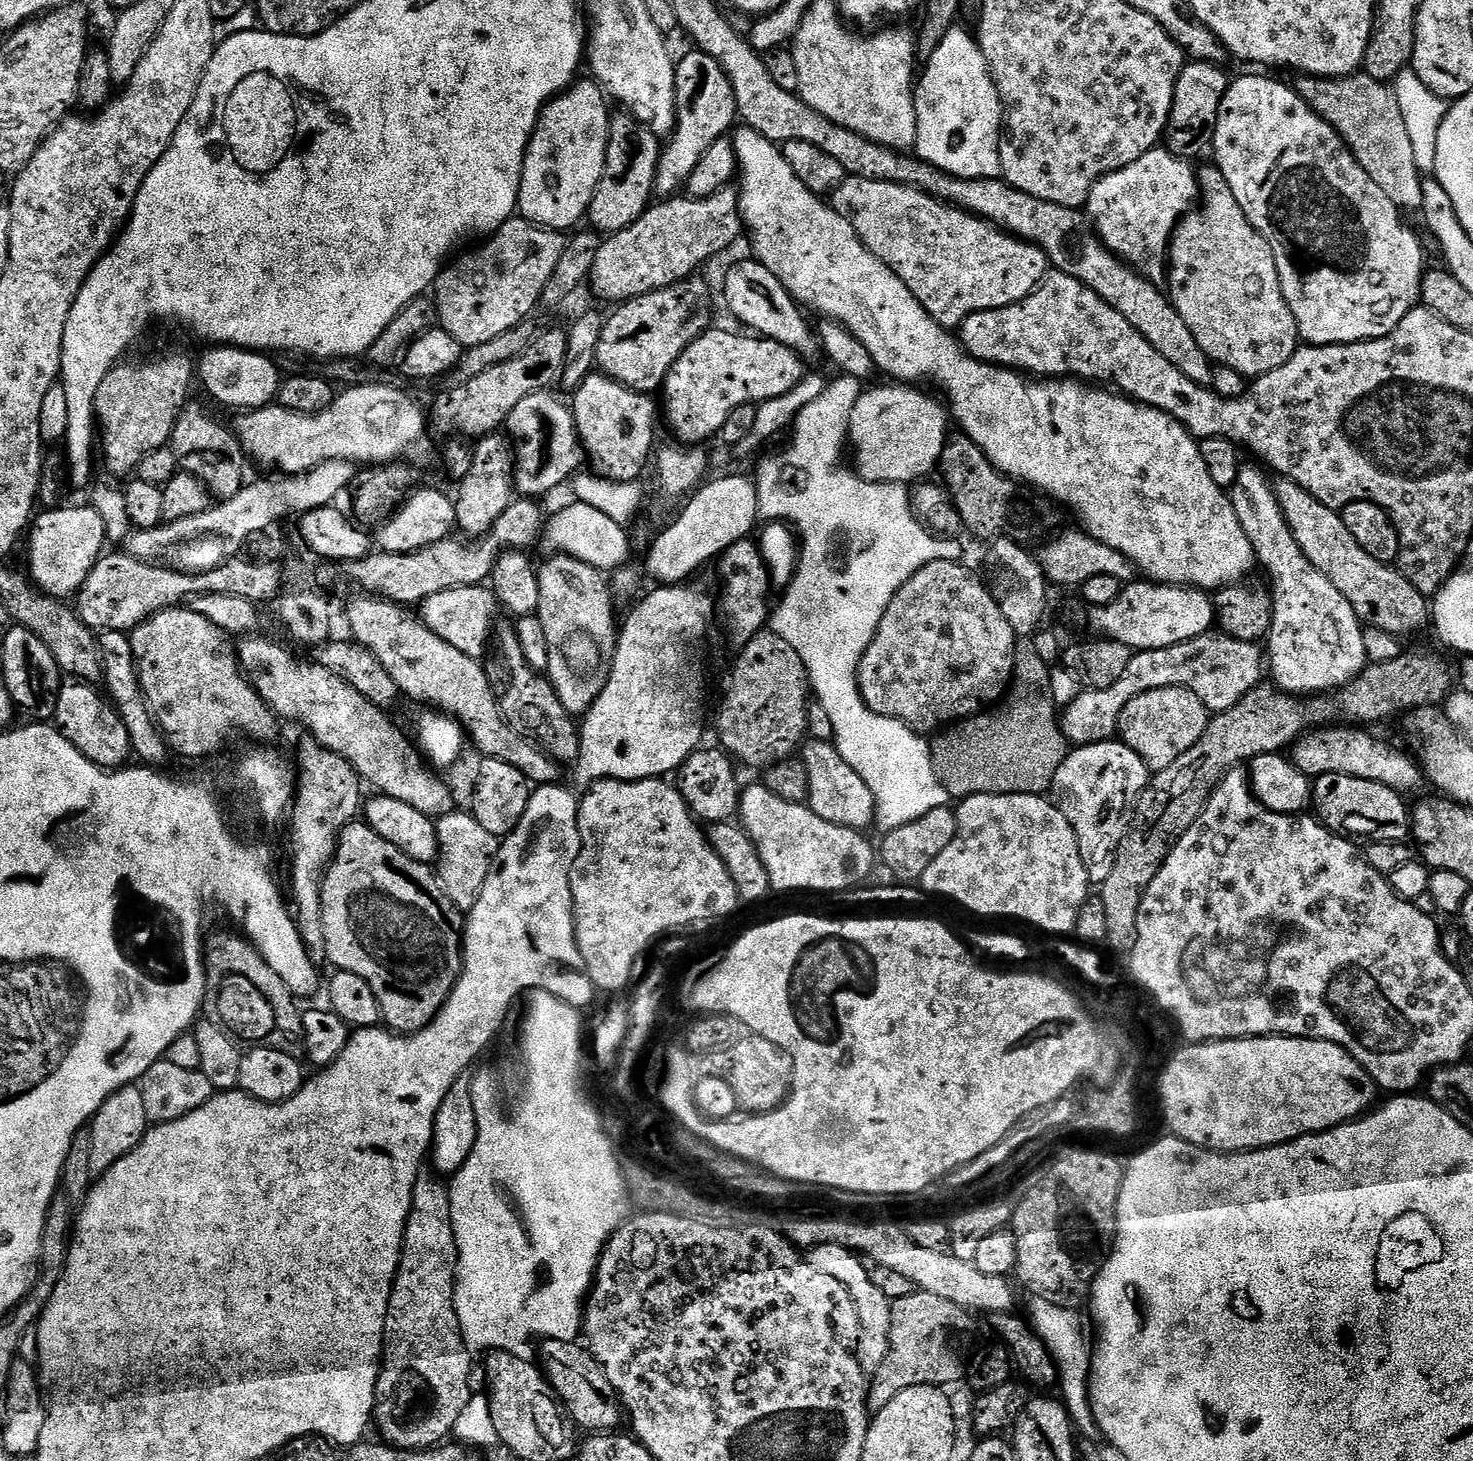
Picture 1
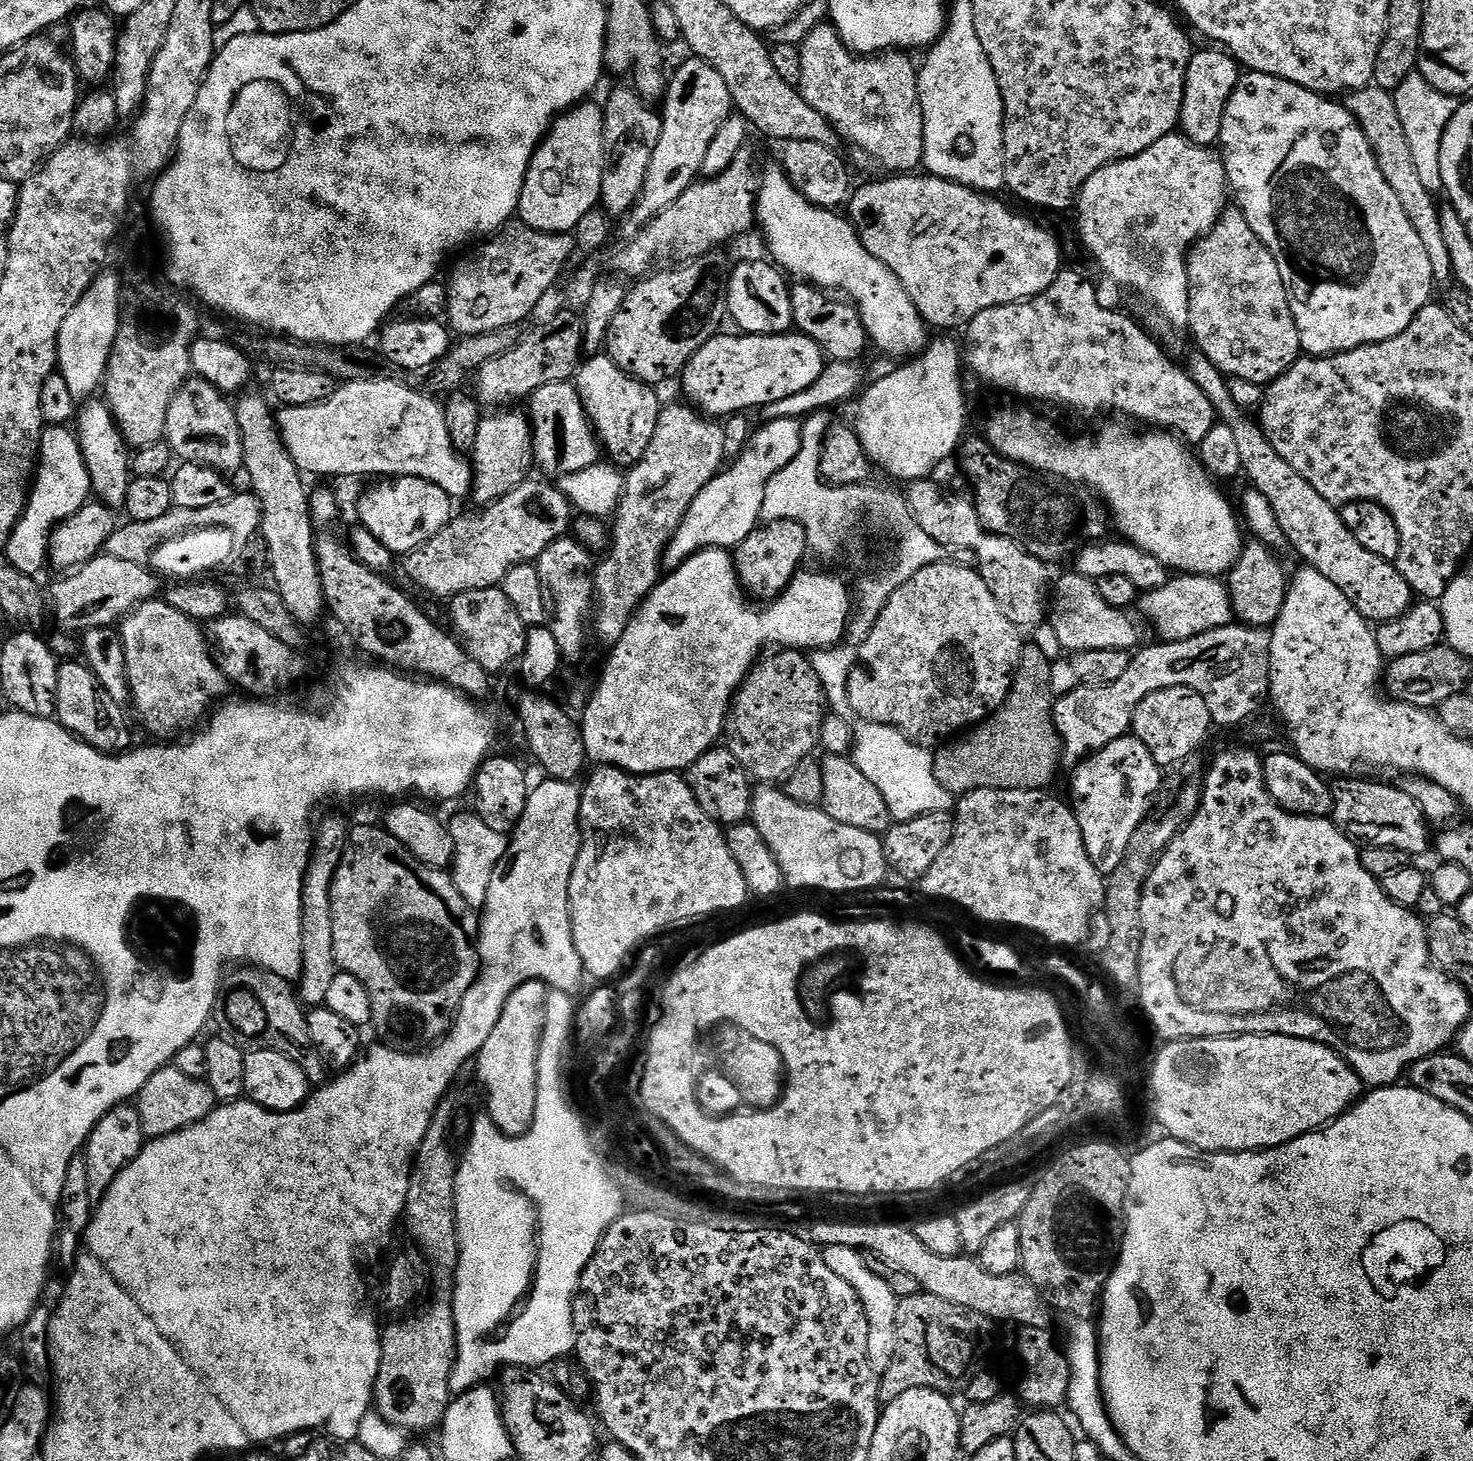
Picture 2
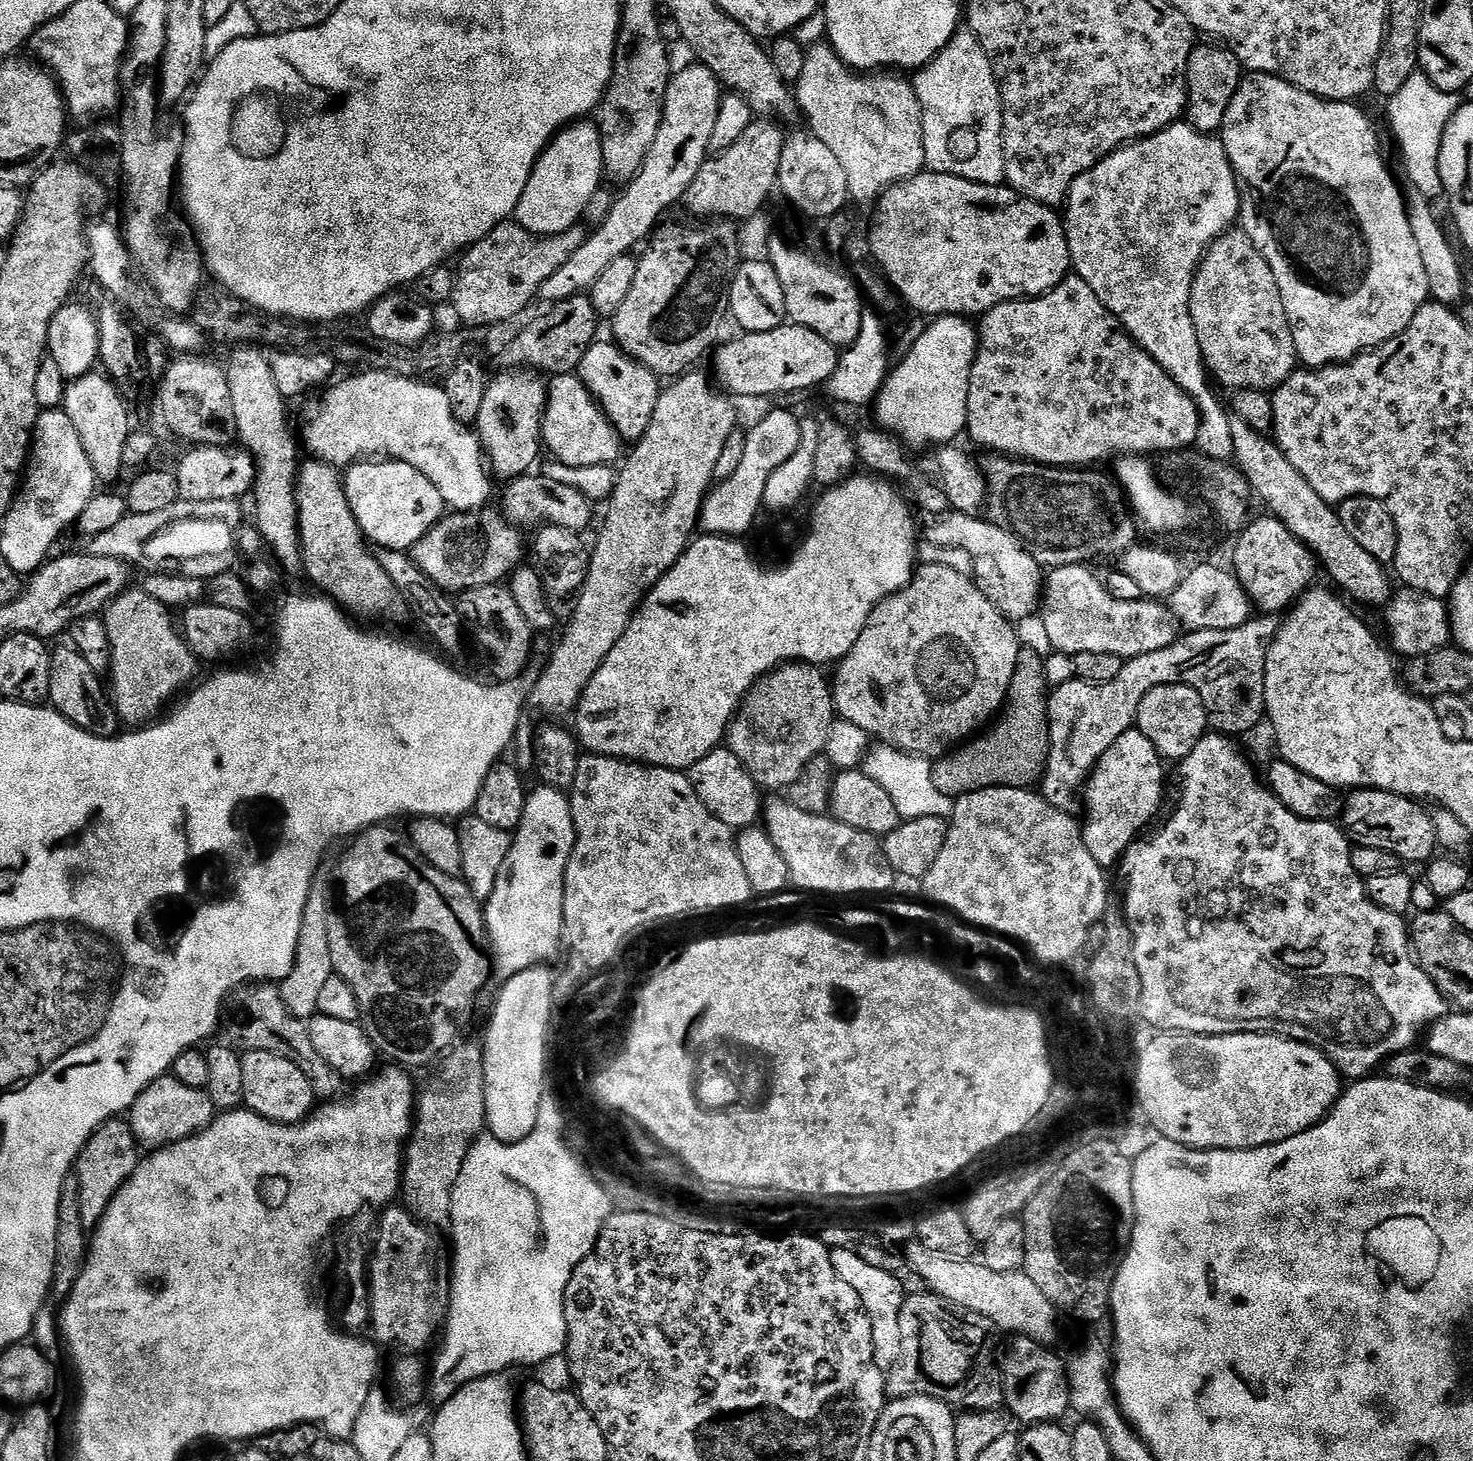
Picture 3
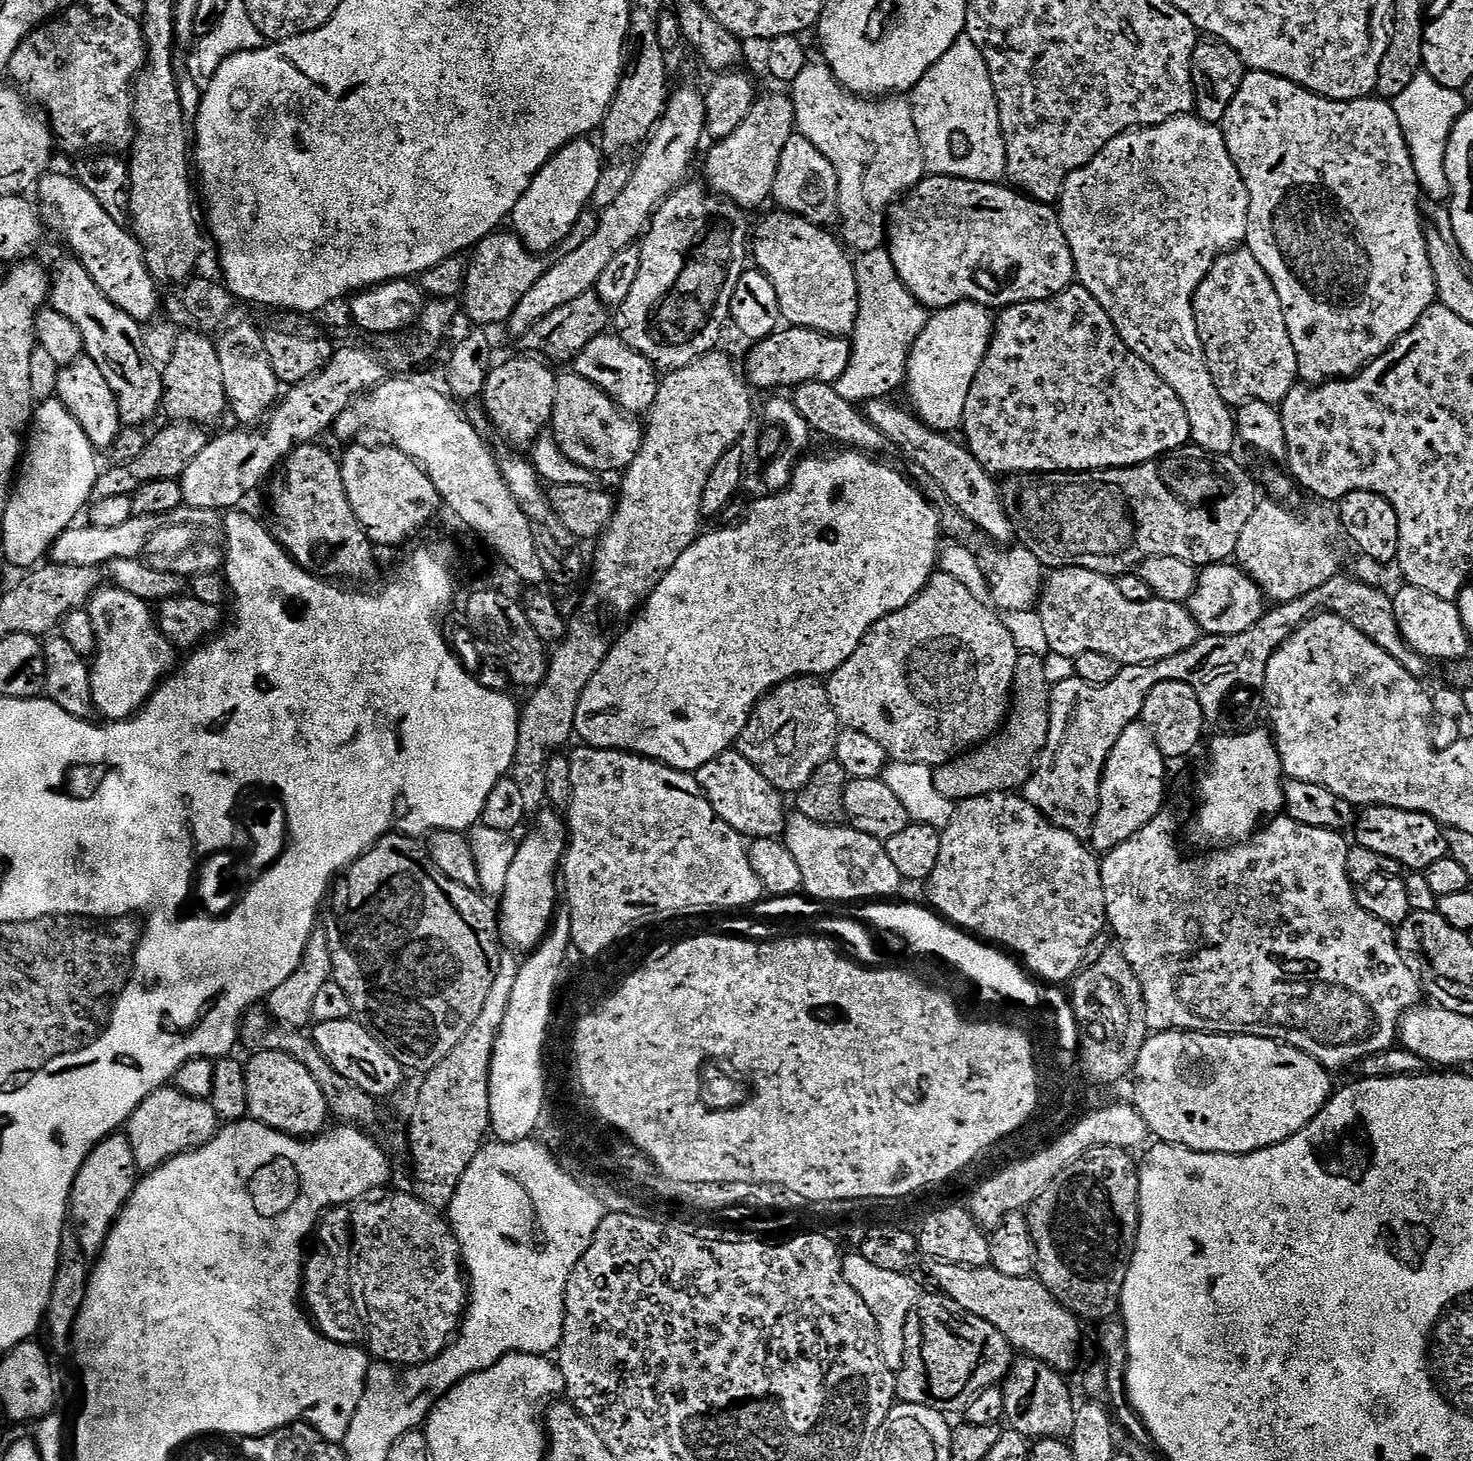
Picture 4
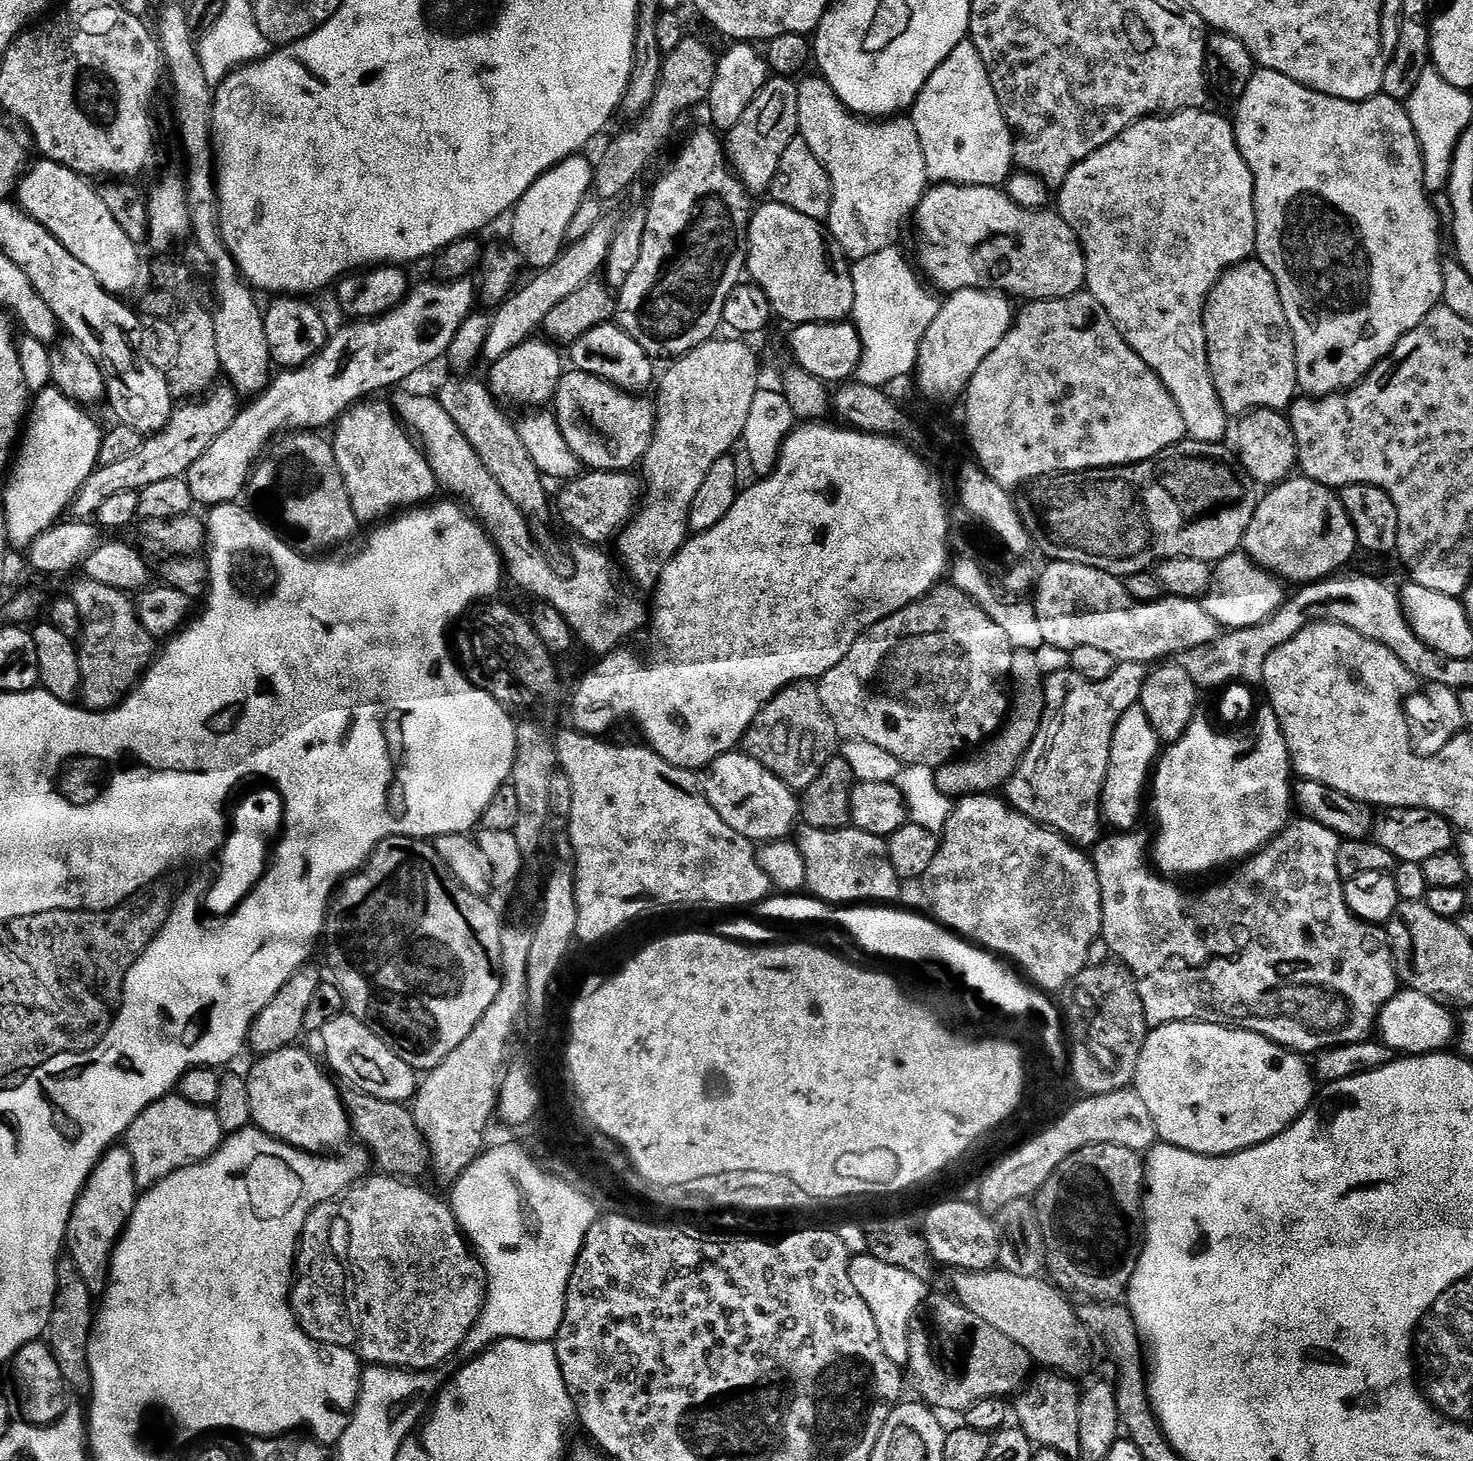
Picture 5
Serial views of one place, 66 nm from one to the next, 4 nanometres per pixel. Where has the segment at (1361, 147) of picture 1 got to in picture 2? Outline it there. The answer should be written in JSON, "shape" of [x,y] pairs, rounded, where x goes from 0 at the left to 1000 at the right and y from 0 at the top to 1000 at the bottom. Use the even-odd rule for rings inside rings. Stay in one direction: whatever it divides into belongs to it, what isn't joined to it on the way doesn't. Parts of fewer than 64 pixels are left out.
{"shape":[[[929,59],[923,60],[921,63],[916,63],[914,66],[915,77],[922,83],[924,89],[931,101],[931,105],[938,118],[938,122],[944,125],[944,130],[949,133],[949,138],[952,138],[952,144],[955,144],[955,149],[957,149],[957,155],[965,163],[965,168],[968,168],[968,175],[971,177],[972,191],[976,195],[986,194],[986,188],[984,175],[982,171],[981,165],[979,164],[979,155],[977,155],[978,144],[974,140],[973,132],[965,127],[963,123],[963,116],[960,114],[960,107],[957,106],[957,97],[955,97],[955,89],[952,89],[952,81],[949,81],[948,69],[946,64],[940,60]]]}

